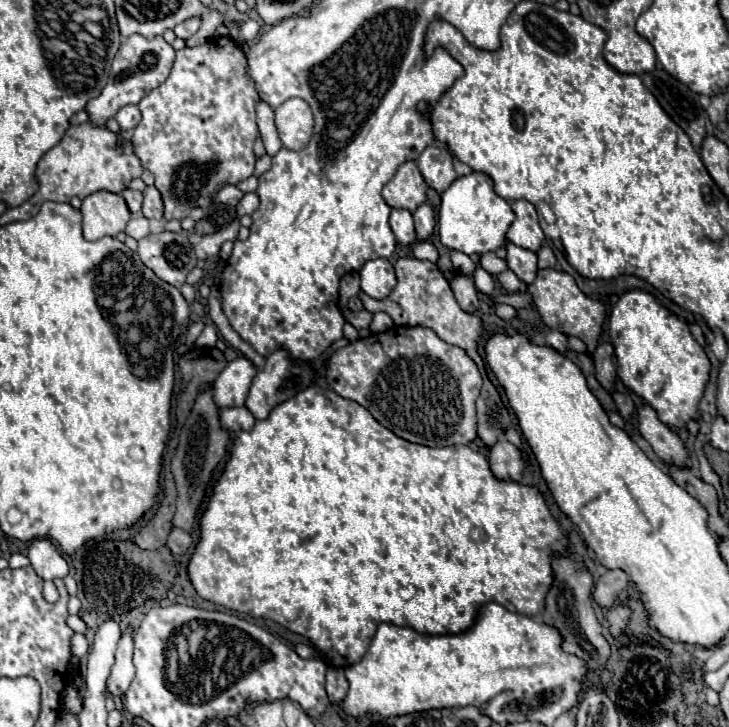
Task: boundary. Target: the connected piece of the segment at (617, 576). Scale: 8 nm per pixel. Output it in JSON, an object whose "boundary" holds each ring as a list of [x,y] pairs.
{"boundary":[[[607,570],[599,582],[595,584],[595,590],[593,590],[593,600],[599,604],[599,606],[605,606],[605,608],[611,608],[619,594],[627,588],[629,584],[629,578],[623,570]]]}

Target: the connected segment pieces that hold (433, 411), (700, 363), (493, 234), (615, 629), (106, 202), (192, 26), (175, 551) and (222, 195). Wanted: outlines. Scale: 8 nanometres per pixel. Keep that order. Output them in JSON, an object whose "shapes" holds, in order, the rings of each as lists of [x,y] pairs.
{"shapes":[[[[393,326],[387,332],[359,338],[331,356],[325,380],[333,392],[367,408],[379,424],[407,442],[423,446],[453,446],[471,444],[477,438],[475,400],[481,394],[481,374],[461,348],[439,340],[431,328]]],[[[629,290],[613,306],[609,336],[619,360],[623,384],[655,408],[659,420],[669,428],[685,426],[695,414],[709,380],[709,358],[697,344],[687,324],[661,308],[649,292]]],[[[471,172],[469,176],[457,178],[441,196],[441,210],[439,210],[439,236],[441,242],[465,254],[485,254],[495,252],[505,244],[505,234],[515,220],[515,212],[493,192],[493,182],[479,172]]],[[[617,606],[617,608],[611,608],[611,610],[609,610],[611,634],[613,634],[615,638],[621,638],[621,632],[623,632],[623,628],[625,628],[629,616],[631,616],[631,610],[625,608],[625,606]]],[[[95,192],[81,204],[83,236],[87,240],[99,240],[103,236],[117,236],[131,220],[131,212],[119,194]]],[[[189,18],[189,20],[181,22],[181,24],[177,24],[177,26],[173,28],[173,32],[175,32],[177,38],[187,40],[187,38],[191,38],[191,36],[199,30],[199,26],[201,26],[201,20],[199,20],[199,18]]],[[[173,527],[169,538],[167,539],[167,547],[171,550],[173,555],[180,555],[181,551],[184,552],[193,544],[191,536],[177,528]]],[[[225,186],[217,196],[215,200],[221,202],[221,204],[231,204],[231,206],[237,206],[237,202],[243,198],[243,192],[237,190],[235,186]]]]}

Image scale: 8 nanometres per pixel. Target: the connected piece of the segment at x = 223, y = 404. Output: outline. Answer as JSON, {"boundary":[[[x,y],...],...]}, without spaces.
{"boundary":[[[237,358],[229,362],[227,368],[213,382],[215,404],[219,404],[219,408],[231,408],[231,404],[235,404],[235,408],[243,406],[255,372],[257,368],[247,358]]]}

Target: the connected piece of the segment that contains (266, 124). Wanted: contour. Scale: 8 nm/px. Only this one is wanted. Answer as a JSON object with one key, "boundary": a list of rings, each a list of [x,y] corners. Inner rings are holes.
{"boundary":[[[259,102],[257,106],[257,126],[259,126],[259,132],[261,132],[261,138],[263,138],[263,144],[265,144],[265,150],[269,156],[275,156],[275,152],[281,150],[281,140],[279,140],[279,134],[277,134],[277,128],[273,124],[273,110],[267,102]]]}

